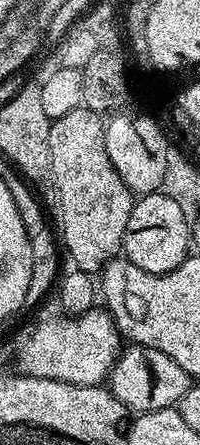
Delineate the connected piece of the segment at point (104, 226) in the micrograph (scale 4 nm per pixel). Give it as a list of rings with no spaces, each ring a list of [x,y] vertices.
[[[86,108],[65,112],[65,116],[54,119],[49,128],[49,160],[53,164],[55,198],[59,202],[57,234],[66,257],[68,254],[78,269],[88,272],[102,271],[122,251],[125,224],[129,224],[131,210],[136,204],[131,189],[127,187],[125,180],[121,180],[117,168],[113,168],[113,160],[109,160],[104,129],[105,122],[101,115]]]

